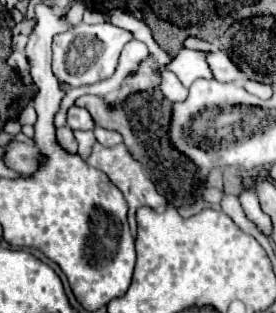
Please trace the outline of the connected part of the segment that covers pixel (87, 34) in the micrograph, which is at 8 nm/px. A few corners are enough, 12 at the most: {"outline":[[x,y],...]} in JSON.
{"outline":[[110,23],[54,37],[52,71],[72,87],[114,75],[132,33]]}

